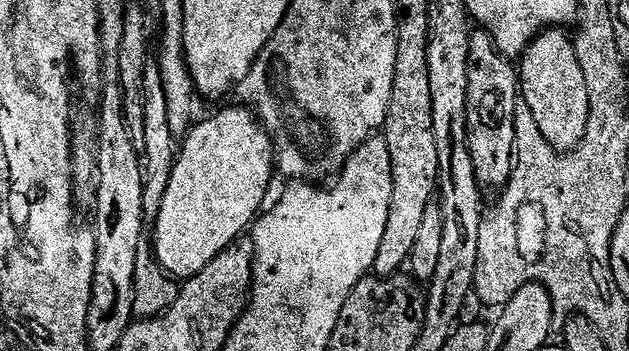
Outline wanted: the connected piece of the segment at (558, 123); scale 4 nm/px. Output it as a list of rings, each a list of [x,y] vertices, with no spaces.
[[[560,27],[548,29],[529,43],[529,48],[519,60],[519,96],[527,107],[528,115],[537,119],[541,124],[541,130],[548,137],[548,141],[556,145],[557,151],[566,153],[575,150],[583,141],[586,133],[586,79],[583,76],[582,67],[576,60],[576,46],[570,33]]]

